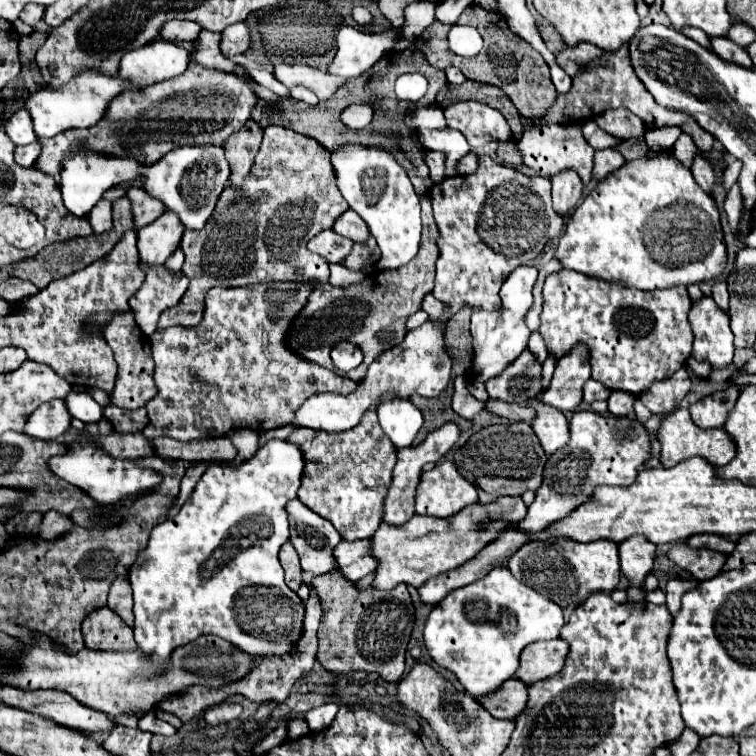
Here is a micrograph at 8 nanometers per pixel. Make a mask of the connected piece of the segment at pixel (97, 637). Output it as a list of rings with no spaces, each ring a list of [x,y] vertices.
[[[109,607],[91,611],[83,621],[83,637],[89,649],[137,649],[133,631]]]

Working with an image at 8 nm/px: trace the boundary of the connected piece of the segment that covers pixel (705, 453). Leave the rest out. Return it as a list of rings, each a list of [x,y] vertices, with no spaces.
[[[677,409],[669,413],[659,427],[659,439],[661,439],[661,463],[665,467],[673,467],[689,457],[705,457],[715,467],[727,465],[733,455],[737,453],[737,445],[731,441],[729,433],[723,429],[701,429],[693,423],[687,409]]]

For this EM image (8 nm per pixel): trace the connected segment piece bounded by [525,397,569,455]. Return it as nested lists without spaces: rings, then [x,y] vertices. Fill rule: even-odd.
[[[536,397],[527,399],[525,405],[534,408],[537,413],[537,419],[531,423],[531,427],[547,455],[553,455],[553,451],[559,451],[565,447],[565,443],[569,443],[569,421],[561,411],[540,402]]]

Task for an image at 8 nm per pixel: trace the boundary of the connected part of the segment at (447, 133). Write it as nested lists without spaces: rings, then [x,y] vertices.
[[[453,129],[433,131],[433,133],[419,133],[419,141],[429,151],[439,151],[445,155],[445,177],[457,175],[457,163],[461,157],[469,153],[467,139]]]

